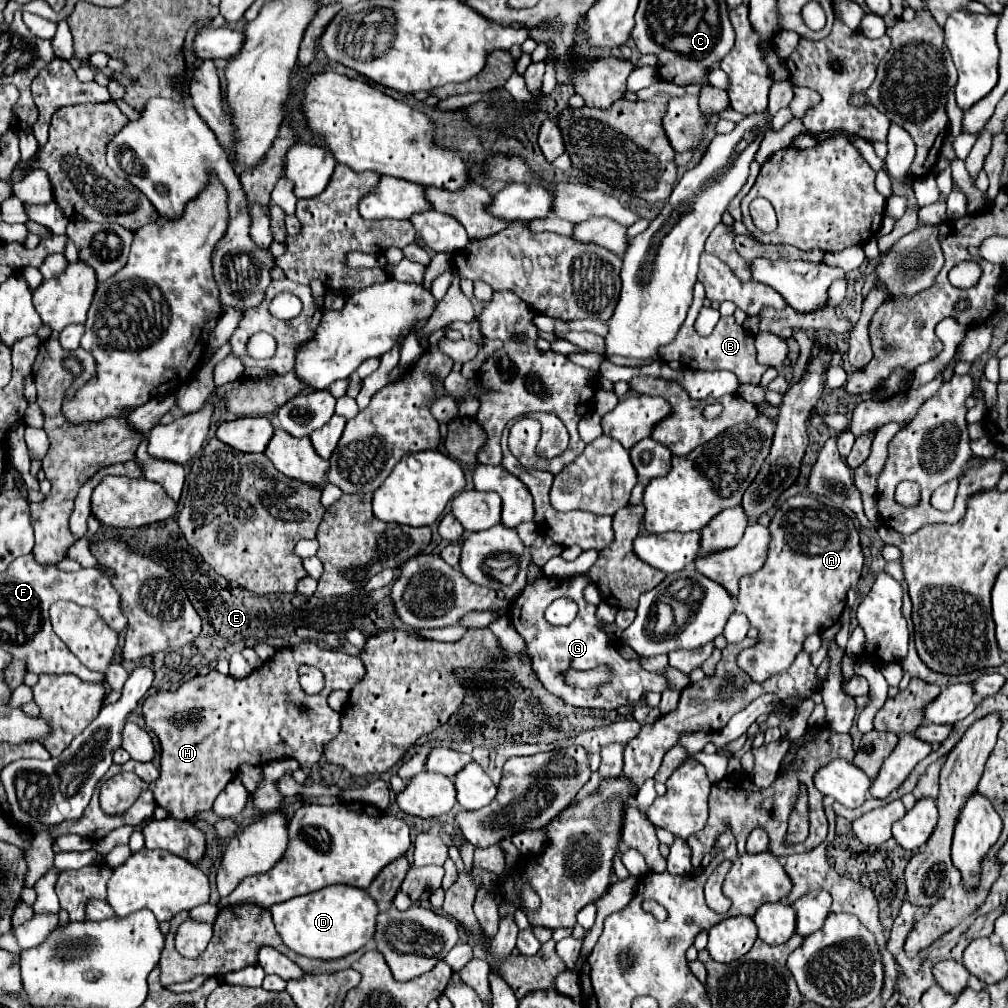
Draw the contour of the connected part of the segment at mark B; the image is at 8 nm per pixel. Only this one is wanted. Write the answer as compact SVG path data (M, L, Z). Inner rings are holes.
M697 281L697 283L695 283L695 297L693 297L693 303L691 303L691 307L689 307L687 319L685 319L685 323L681 325L681 329L679 329L675 341L671 341L667 347L659 347L659 357L661 357L663 361L679 361L679 363L683 363L685 367L701 369L701 371L727 369L727 371L735 373L741 383L755 383L755 385L757 385L767 367L763 367L763 365L757 363L757 359L755 359L755 355L757 355L757 351L755 351L755 339L753 339L753 335L751 335L749 331L745 331L741 325L737 325L733 315L721 317L712 335L709 337L699 337L699 335L695 333L693 323L695 323L703 307L703 299L705 299L705 289L703 289L703 285Z

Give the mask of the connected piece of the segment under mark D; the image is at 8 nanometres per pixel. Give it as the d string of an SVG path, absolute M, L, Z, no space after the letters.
M329 885L315 893L277 903L269 911L273 915L277 933L291 951L309 959L329 961L355 953L373 939L377 903L365 889Z

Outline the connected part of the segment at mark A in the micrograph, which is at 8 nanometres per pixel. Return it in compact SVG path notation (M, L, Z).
M809 495L787 499L777 509L769 531L769 557L757 573L741 579L737 595L737 613L747 615L751 627L759 629L759 643L737 655L737 667L757 683L787 671L809 635L823 633L839 621L845 595L859 581L863 567L853 519Z

